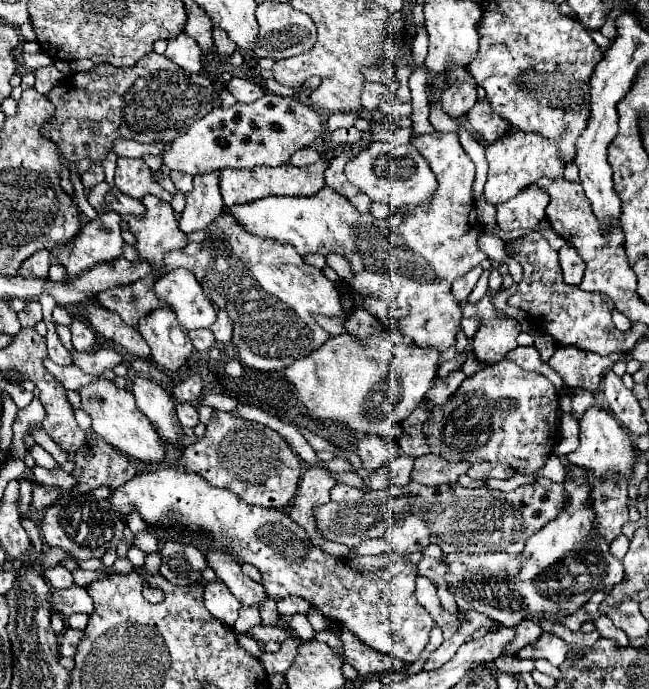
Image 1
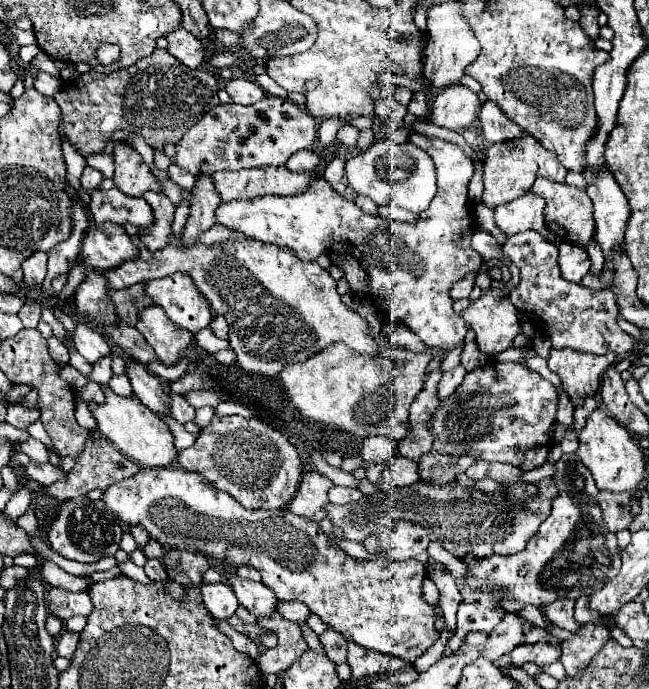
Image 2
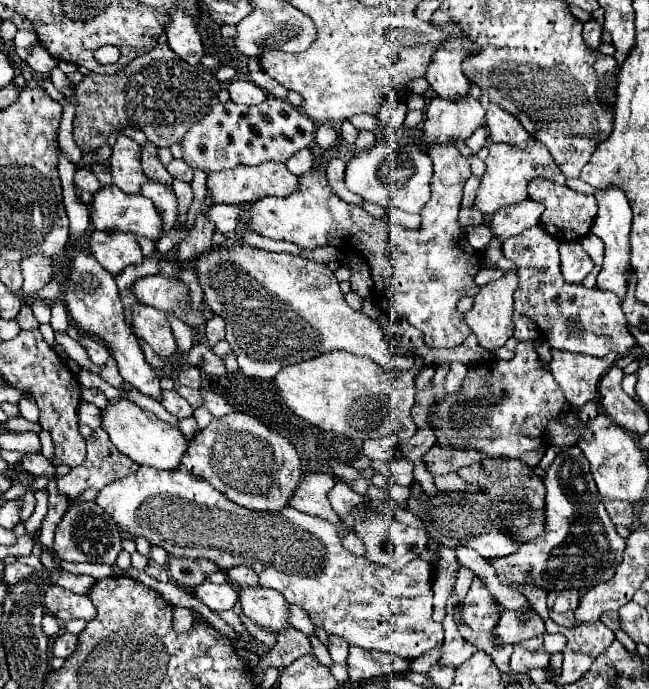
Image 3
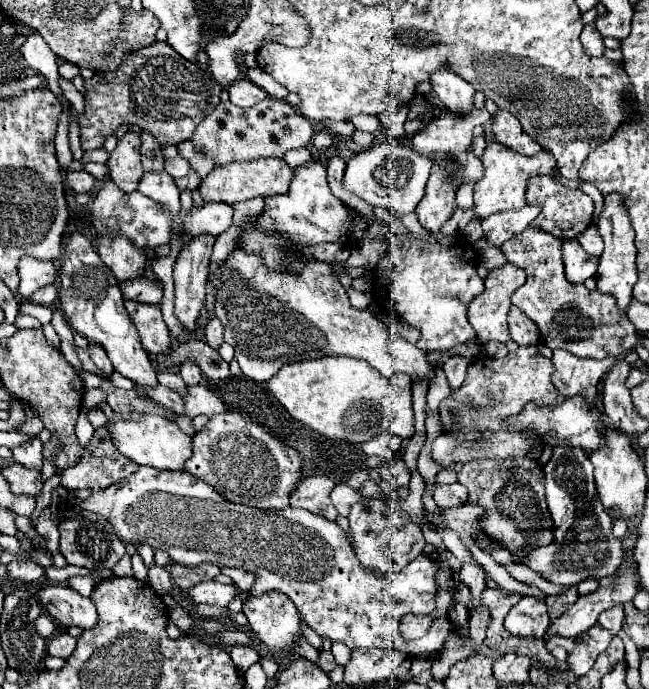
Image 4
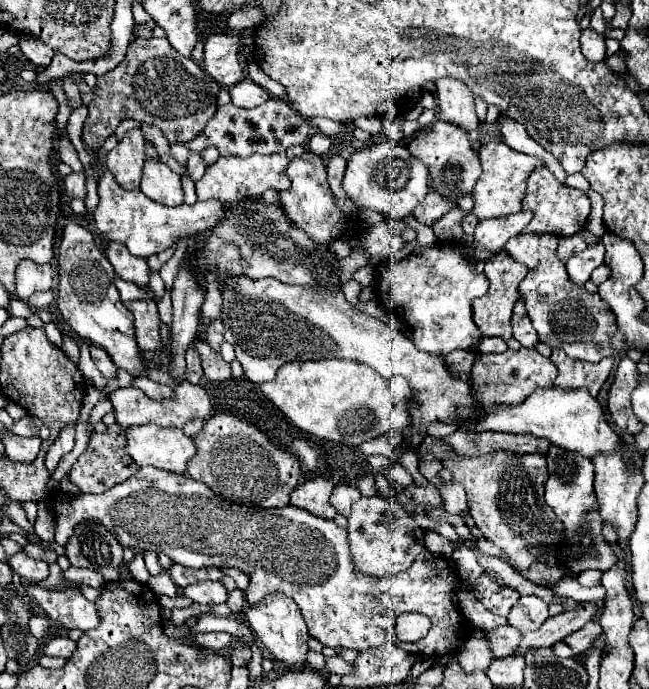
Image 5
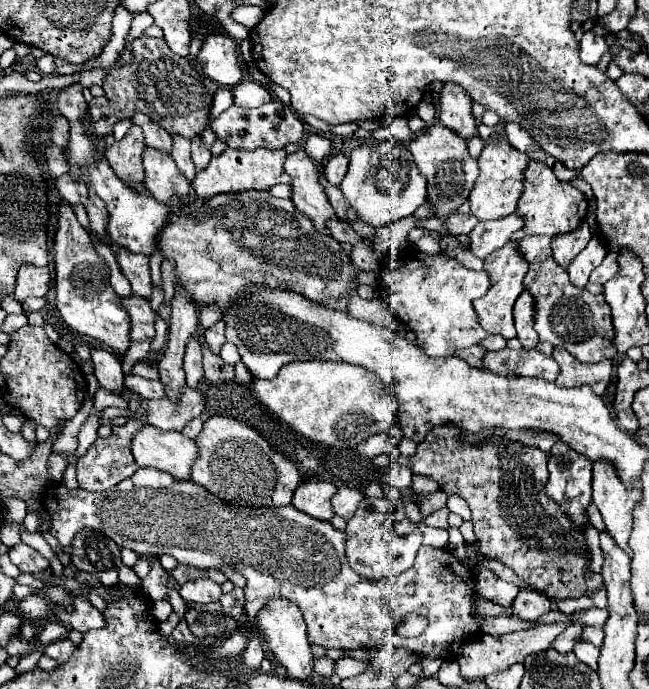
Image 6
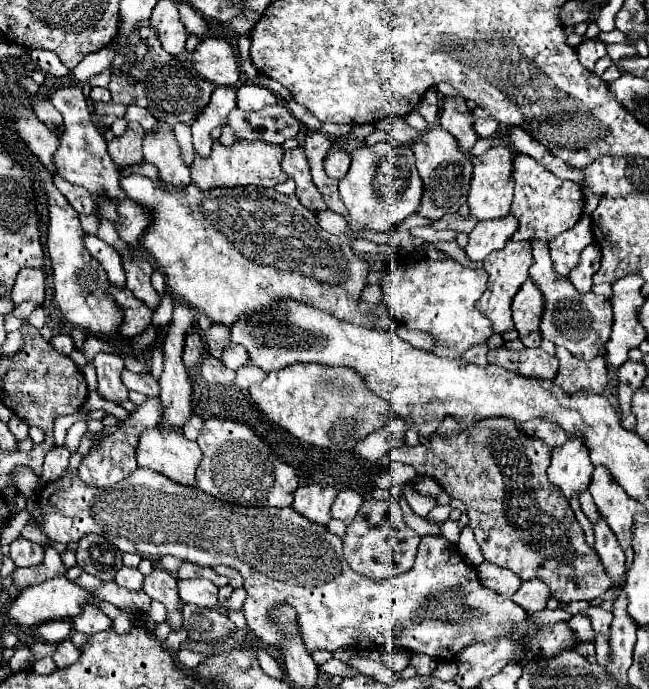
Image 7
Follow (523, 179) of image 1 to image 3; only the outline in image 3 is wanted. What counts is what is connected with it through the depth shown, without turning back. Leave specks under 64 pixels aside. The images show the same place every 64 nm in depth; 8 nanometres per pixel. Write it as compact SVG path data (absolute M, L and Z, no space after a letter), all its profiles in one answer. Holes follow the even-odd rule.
M534 140L534 148L528 148L528 150L518 150L514 146L494 144L494 142L488 146L488 150L490 150L490 154L486 158L486 172L484 172L482 180L480 180L480 186L478 186L478 192L476 192L476 200L474 200L474 206L482 214L494 214L502 206L510 206L510 204L526 200L528 198L526 186L528 186L528 182L532 178L542 176L542 178L552 180L556 184L566 184L566 178L558 170L552 154L538 140Z

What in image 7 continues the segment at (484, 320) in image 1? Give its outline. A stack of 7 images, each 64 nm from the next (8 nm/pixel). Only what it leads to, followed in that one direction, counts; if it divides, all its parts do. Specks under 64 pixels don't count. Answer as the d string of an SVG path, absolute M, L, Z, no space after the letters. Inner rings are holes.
M510 240L506 242L506 246L502 250L496 250L494 254L484 258L484 270L488 272L488 288L482 294L482 298L478 300L478 310L492 322L494 330L498 334L512 330L512 316L510 316L510 302L514 298L514 294L518 292L518 286L522 286L522 282L528 278L528 270L532 266L532 240Z

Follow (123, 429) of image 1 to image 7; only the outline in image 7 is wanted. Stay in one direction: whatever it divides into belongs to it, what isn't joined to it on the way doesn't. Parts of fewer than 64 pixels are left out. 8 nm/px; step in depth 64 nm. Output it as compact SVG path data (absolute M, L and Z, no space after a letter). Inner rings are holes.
M152 428L152 430L148 430L148 434L142 434L142 438L138 440L136 458L138 458L138 466L150 468L158 474L164 474L166 478L170 478L176 484L196 486L196 468L202 460L202 452L200 452L198 444L184 438L184 434L168 432L168 430L164 432L164 430Z

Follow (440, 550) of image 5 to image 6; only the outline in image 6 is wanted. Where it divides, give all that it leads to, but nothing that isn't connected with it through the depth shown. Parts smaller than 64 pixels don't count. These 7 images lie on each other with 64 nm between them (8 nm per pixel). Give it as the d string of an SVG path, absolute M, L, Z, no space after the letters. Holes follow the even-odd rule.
M424 522L416 524L424 536L424 544L426 546L434 546L434 548L448 548L448 532L444 528L432 528L426 526Z

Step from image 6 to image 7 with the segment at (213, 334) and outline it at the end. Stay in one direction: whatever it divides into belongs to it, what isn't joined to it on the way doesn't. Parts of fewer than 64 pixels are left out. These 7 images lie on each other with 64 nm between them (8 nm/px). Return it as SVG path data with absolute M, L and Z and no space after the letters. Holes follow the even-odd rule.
M212 326L206 332L206 344L208 344L208 352L214 358L222 358L224 348L230 344L230 332L226 330L226 326Z

